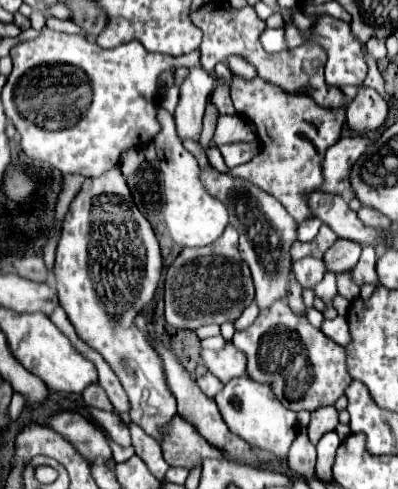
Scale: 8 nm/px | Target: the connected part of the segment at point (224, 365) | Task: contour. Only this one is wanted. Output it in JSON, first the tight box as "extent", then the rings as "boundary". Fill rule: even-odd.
{"extent":[200,343,246,383],"boundary":[[[228,343],[220,351],[208,351],[204,349],[200,353],[200,361],[222,381],[228,383],[234,377],[240,377],[246,373],[246,357],[238,349],[234,349],[232,343]]]}

